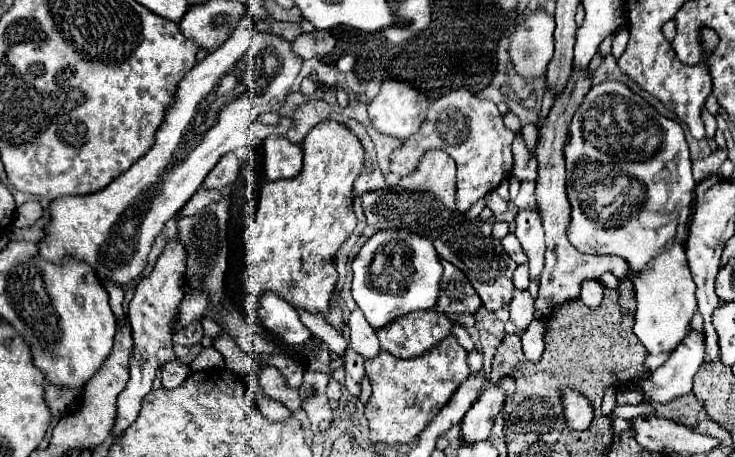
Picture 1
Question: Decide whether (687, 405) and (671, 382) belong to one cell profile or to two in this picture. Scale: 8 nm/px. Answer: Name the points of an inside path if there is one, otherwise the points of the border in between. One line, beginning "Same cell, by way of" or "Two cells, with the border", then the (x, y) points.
Two cells, with the border (652, 404), (667, 404), (668, 402), (675, 400), (676, 398), (681, 398), (682, 396), (687, 396), (688, 394), (693, 393)

